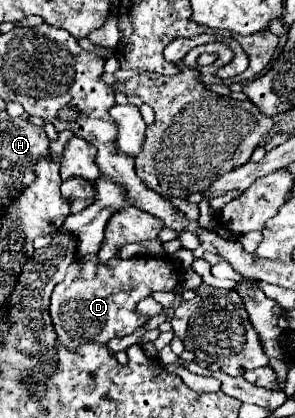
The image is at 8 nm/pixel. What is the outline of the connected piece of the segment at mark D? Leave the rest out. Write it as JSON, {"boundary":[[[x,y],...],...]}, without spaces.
{"boundary":[[[92,254],[92,258],[84,258],[84,262],[74,260],[64,280],[56,284],[50,302],[50,316],[58,342],[74,350],[90,340],[106,344],[114,336],[132,334],[148,322],[146,316],[138,314],[136,304],[152,292],[172,292],[176,286],[178,270],[170,258],[144,254],[130,260],[112,258],[112,262],[100,262],[100,258]]]}

